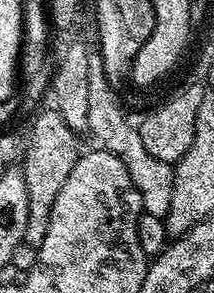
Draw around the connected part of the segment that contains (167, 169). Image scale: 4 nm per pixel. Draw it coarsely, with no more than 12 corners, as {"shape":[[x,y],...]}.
{"shape":[[88,46],[89,134],[116,153],[142,198],[165,219],[174,168],[152,157]]}

